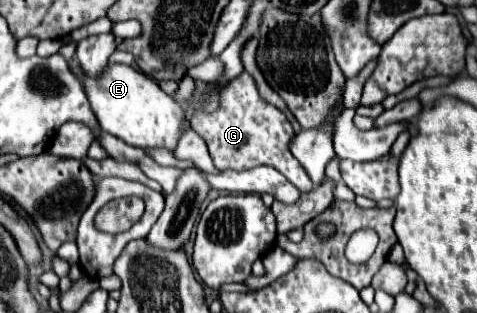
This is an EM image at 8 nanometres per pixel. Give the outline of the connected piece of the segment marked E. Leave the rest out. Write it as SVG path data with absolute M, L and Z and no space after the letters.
M76 58L70 60L70 66L72 66L72 74L82 78L86 98L102 130L138 148L168 148L168 150L176 148L182 134L180 126L182 126L184 110L166 92L160 90L156 80L148 78L138 68L126 64L108 64L104 68L104 74L100 74L98 78L88 78L80 70Z

